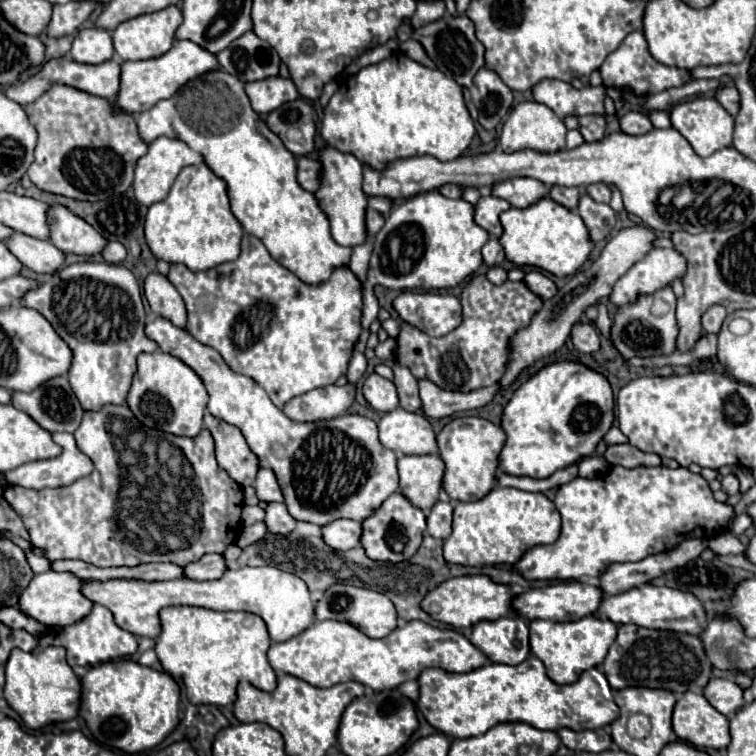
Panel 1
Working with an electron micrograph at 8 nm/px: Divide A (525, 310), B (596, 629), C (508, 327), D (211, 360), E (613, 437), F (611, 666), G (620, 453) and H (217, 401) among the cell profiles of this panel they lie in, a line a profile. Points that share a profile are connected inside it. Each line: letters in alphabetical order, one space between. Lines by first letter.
A C
B
D H
E
F
G

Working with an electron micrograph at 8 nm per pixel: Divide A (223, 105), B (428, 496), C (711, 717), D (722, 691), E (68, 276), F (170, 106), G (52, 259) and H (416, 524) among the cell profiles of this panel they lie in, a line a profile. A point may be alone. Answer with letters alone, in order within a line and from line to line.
A F
B
C
D
E
G
H

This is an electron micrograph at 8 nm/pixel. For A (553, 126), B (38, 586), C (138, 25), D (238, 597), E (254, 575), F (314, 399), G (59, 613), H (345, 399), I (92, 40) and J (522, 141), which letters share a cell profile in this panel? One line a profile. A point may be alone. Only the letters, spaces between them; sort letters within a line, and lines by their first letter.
A J
B G
C
D E
F H
I

